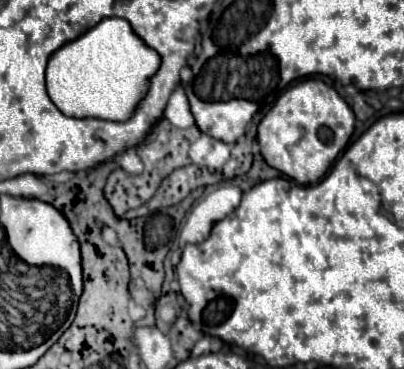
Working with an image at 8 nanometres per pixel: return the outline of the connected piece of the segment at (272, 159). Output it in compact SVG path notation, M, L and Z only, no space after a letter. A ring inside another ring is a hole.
M305 79L291 85L259 123L261 155L273 169L301 185L319 183L337 155L347 147L355 129L355 115L337 91L323 81Z

